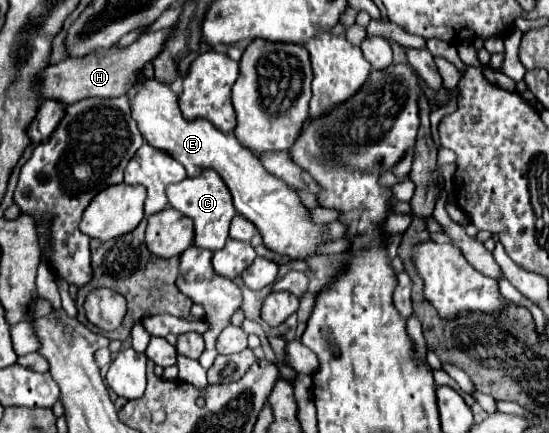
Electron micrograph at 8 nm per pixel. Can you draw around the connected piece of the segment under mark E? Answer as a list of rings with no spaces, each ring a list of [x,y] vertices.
[[[142,72],[138,74],[130,94],[130,108],[144,140],[180,162],[190,178],[202,168],[214,168],[230,188],[238,214],[248,218],[260,230],[264,244],[270,250],[288,254],[290,260],[306,260],[314,256],[316,244],[322,242],[320,236],[324,226],[316,226],[308,218],[298,194],[286,182],[264,170],[260,160],[248,148],[244,148],[232,132],[224,134],[202,118],[186,120],[176,98],[178,96],[172,92],[170,84],[162,84],[154,78],[146,80]]]

